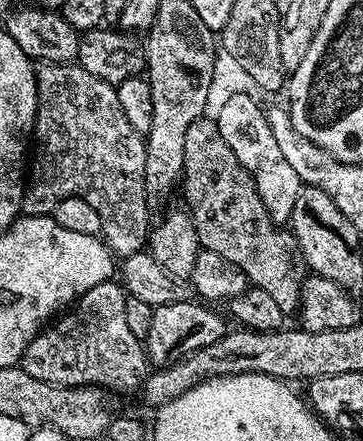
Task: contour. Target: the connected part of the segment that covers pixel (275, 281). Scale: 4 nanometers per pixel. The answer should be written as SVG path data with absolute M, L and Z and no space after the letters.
M207 118L196 119L191 125L191 129L187 129L187 141L183 145L183 161L185 162L185 170L183 172L183 191L185 187L185 199L187 210L193 217L193 224L197 230L198 244L204 250L211 253L219 253L219 257L223 257L229 263L234 263L245 275L246 280L252 286L263 289L263 293L268 293L275 300L275 305L279 305L284 313L296 312L301 306L301 290L303 289L303 281L307 278L307 268L305 258L301 255L301 250L297 244L296 237L293 236L292 230L282 229L275 220L267 213L267 205L263 205L263 197L259 197L259 189L255 189L255 181L247 173L247 169L243 169L243 165L239 165L239 157L235 157L235 153L229 146L227 141L223 141L223 133L219 133L216 122Z

